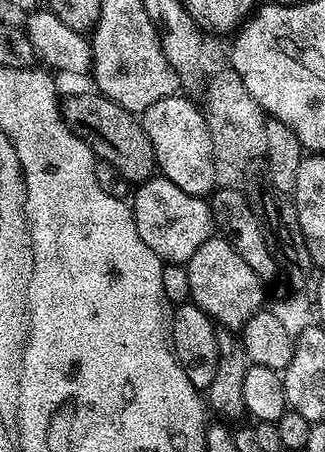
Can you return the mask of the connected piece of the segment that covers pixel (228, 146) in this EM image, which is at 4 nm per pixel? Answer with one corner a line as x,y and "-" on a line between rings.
226,69
211,79
206,89
204,112
209,134
212,135
213,159
217,177
215,184
221,188
237,188
245,180
251,168
252,159
259,160
265,156
268,117
248,93
238,73
232,69

